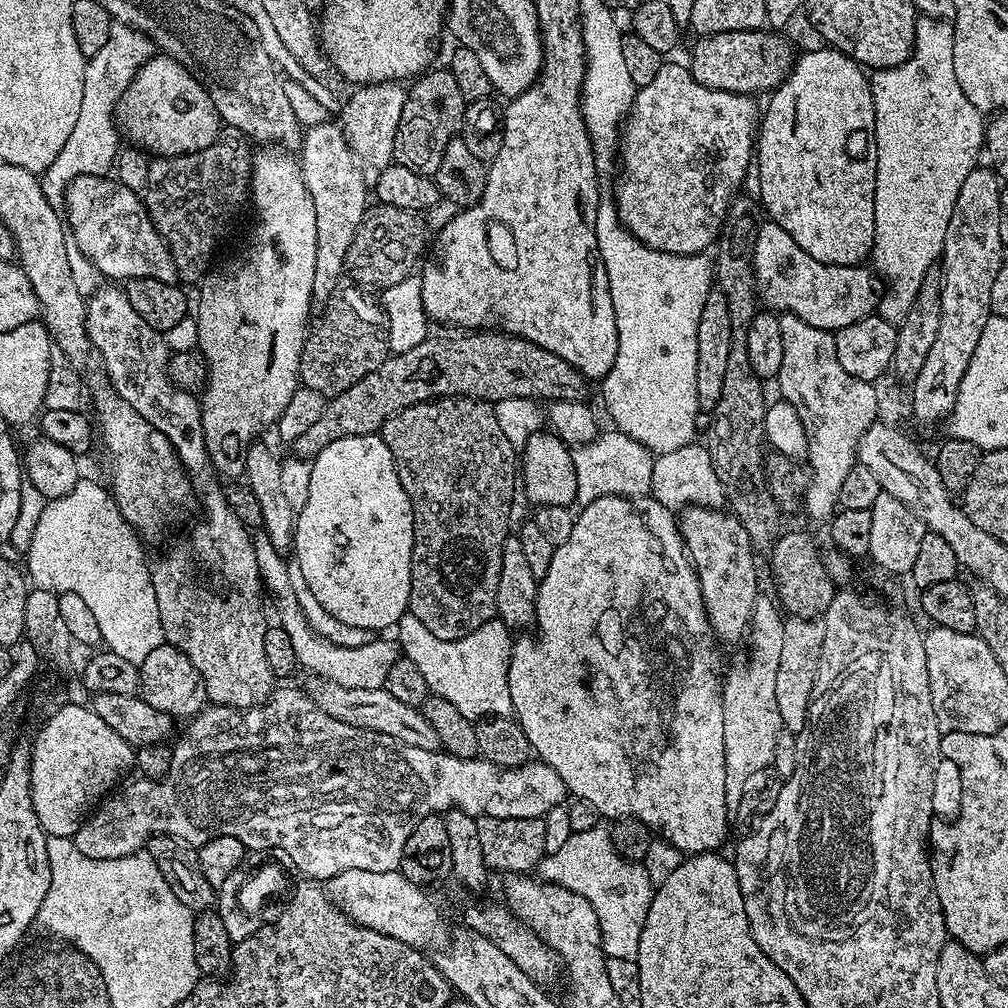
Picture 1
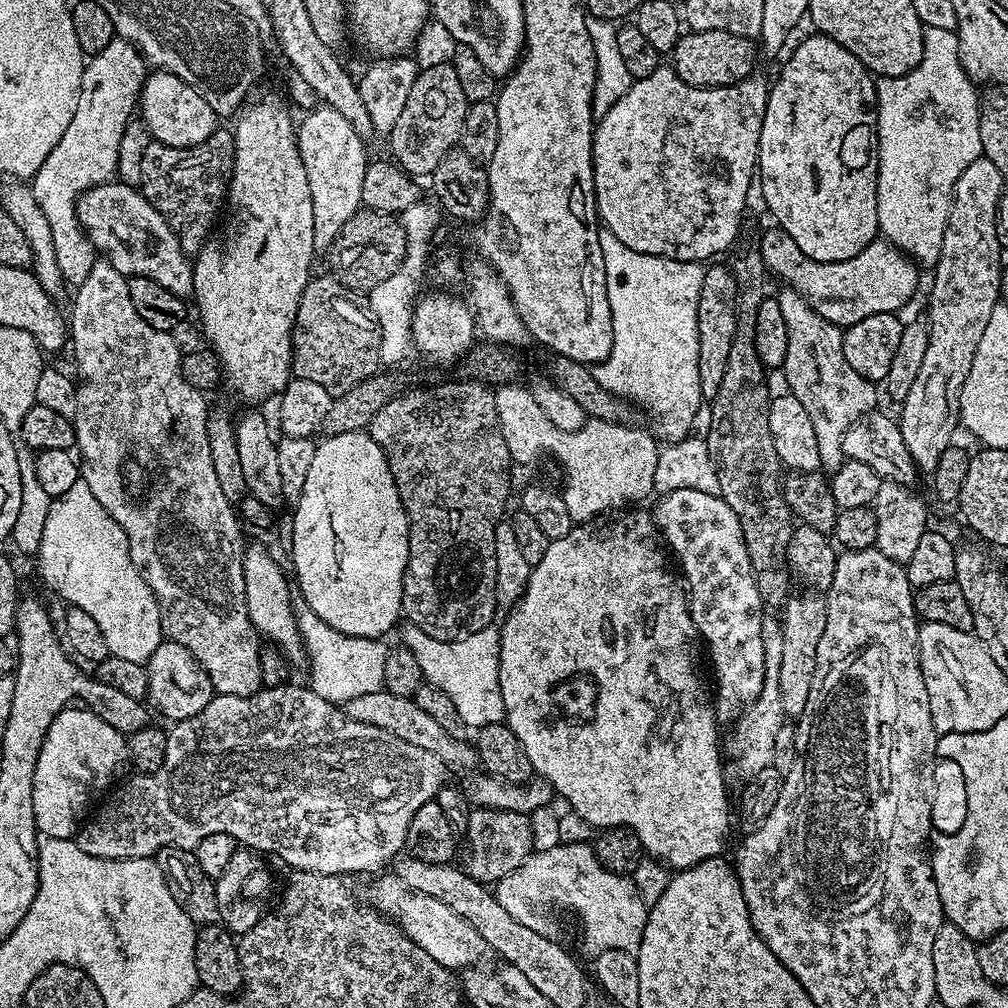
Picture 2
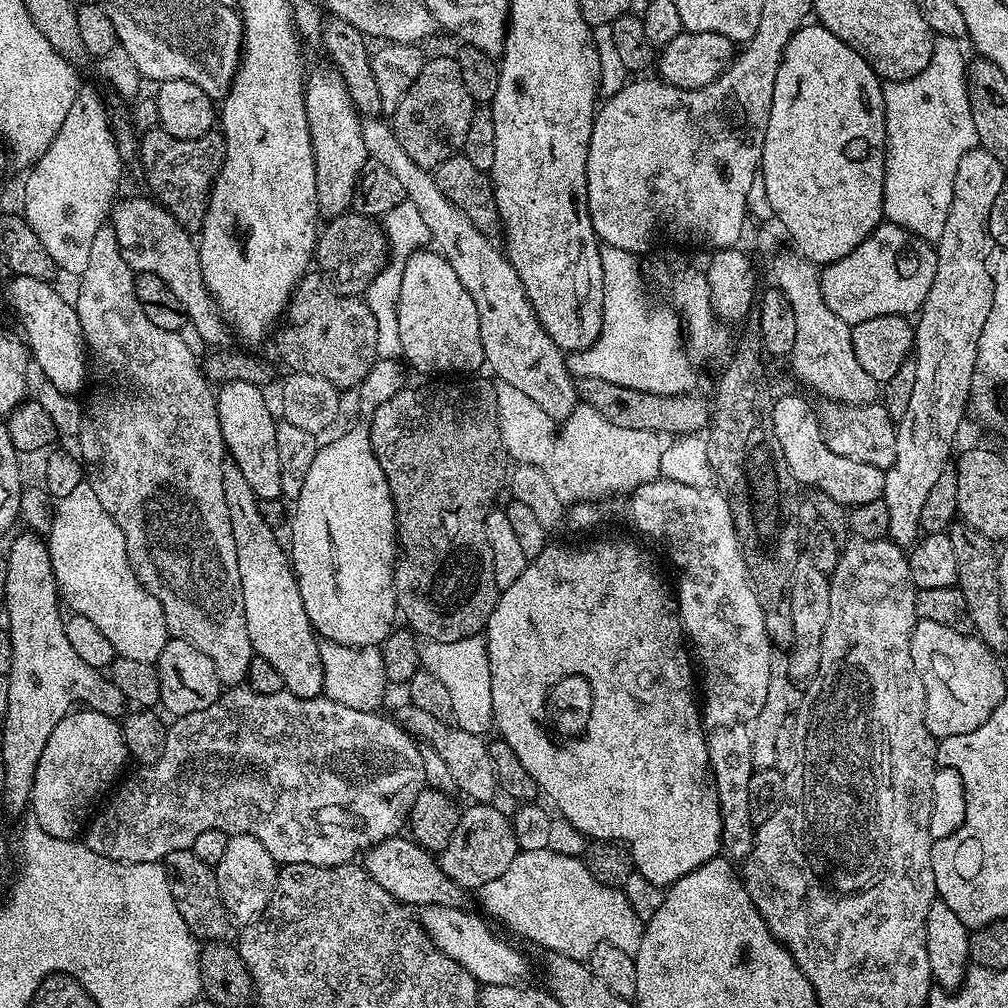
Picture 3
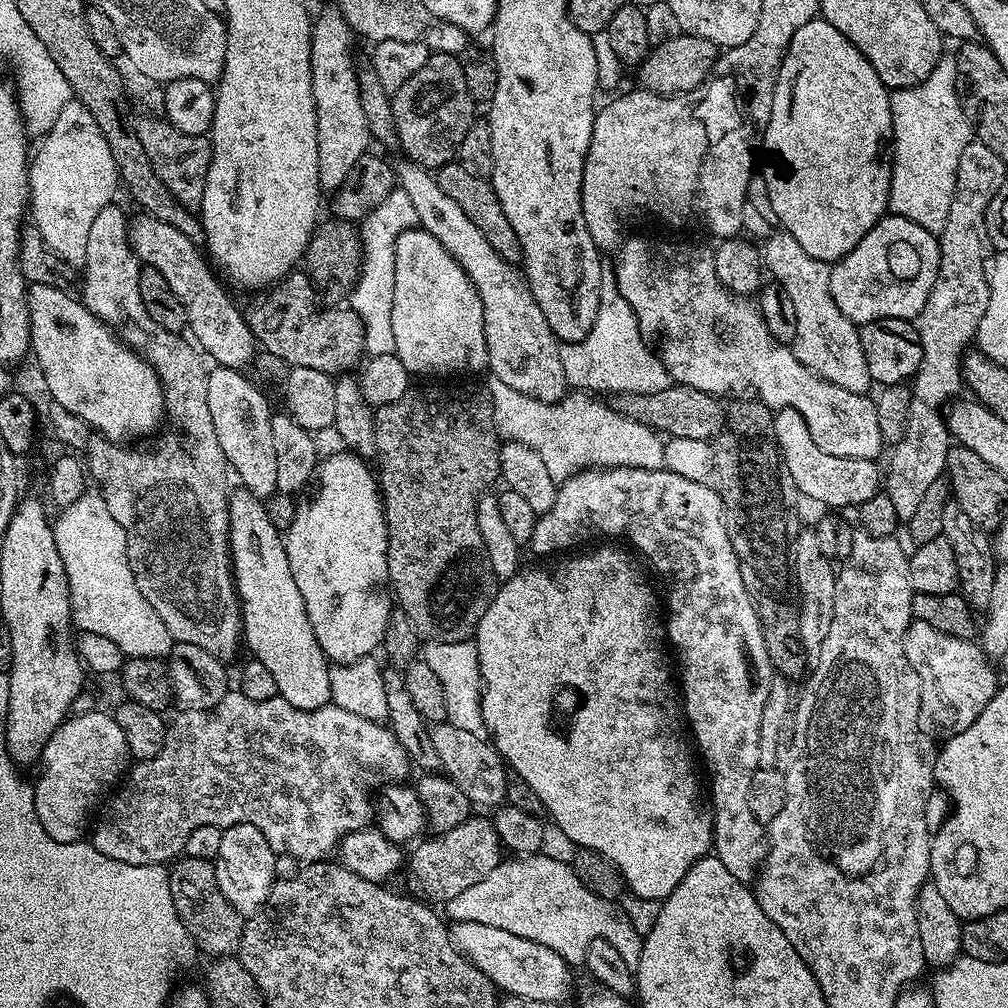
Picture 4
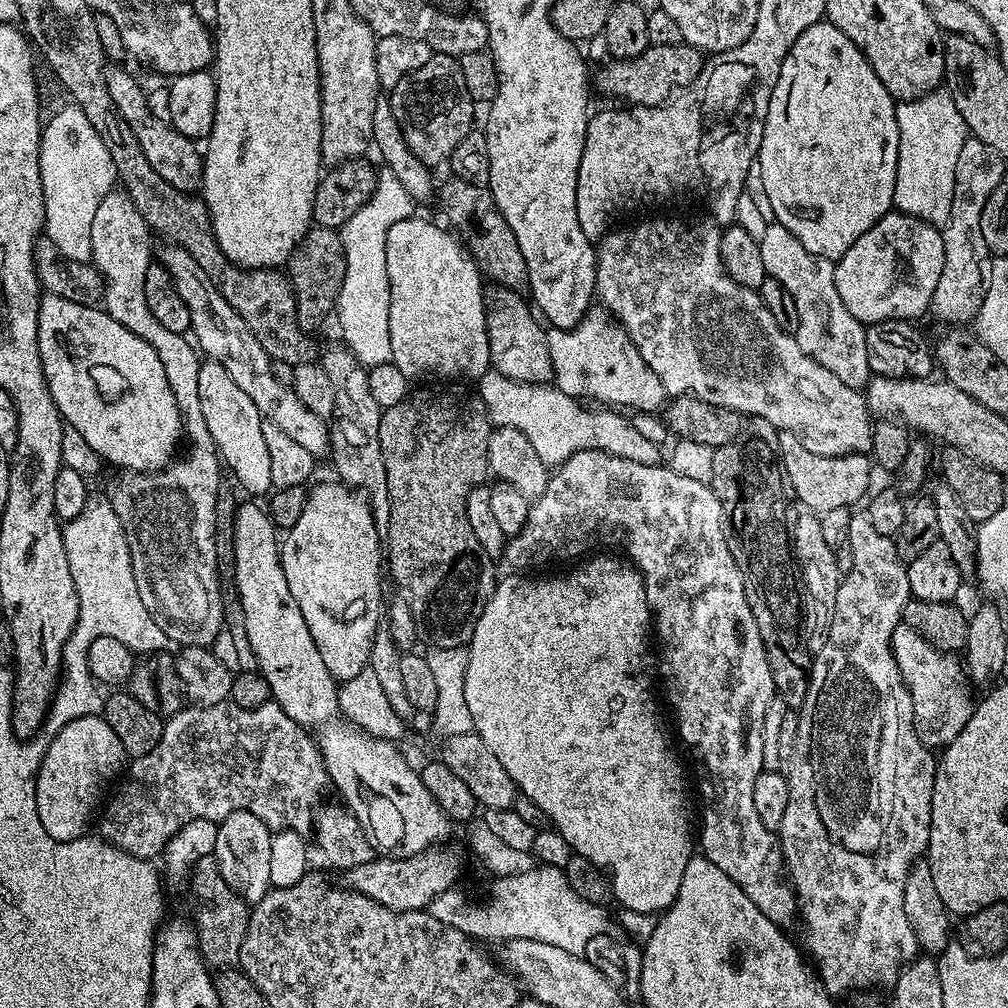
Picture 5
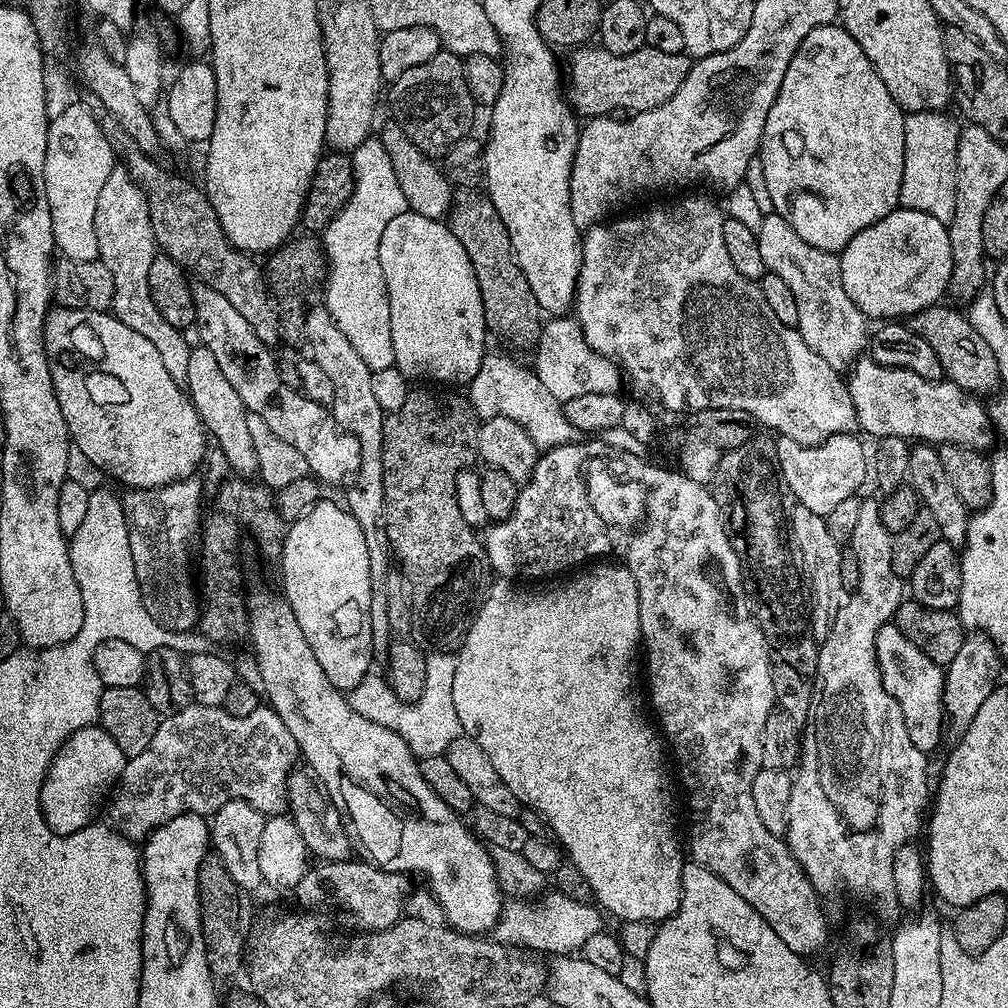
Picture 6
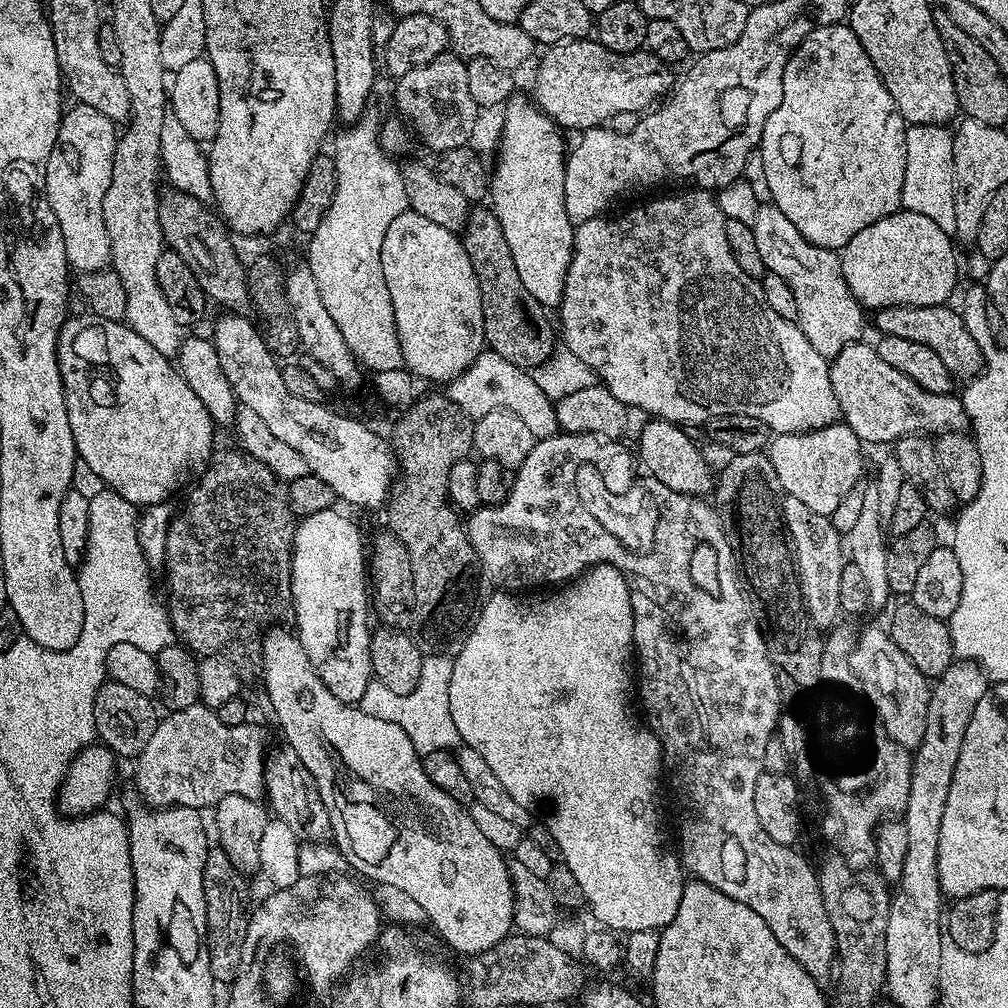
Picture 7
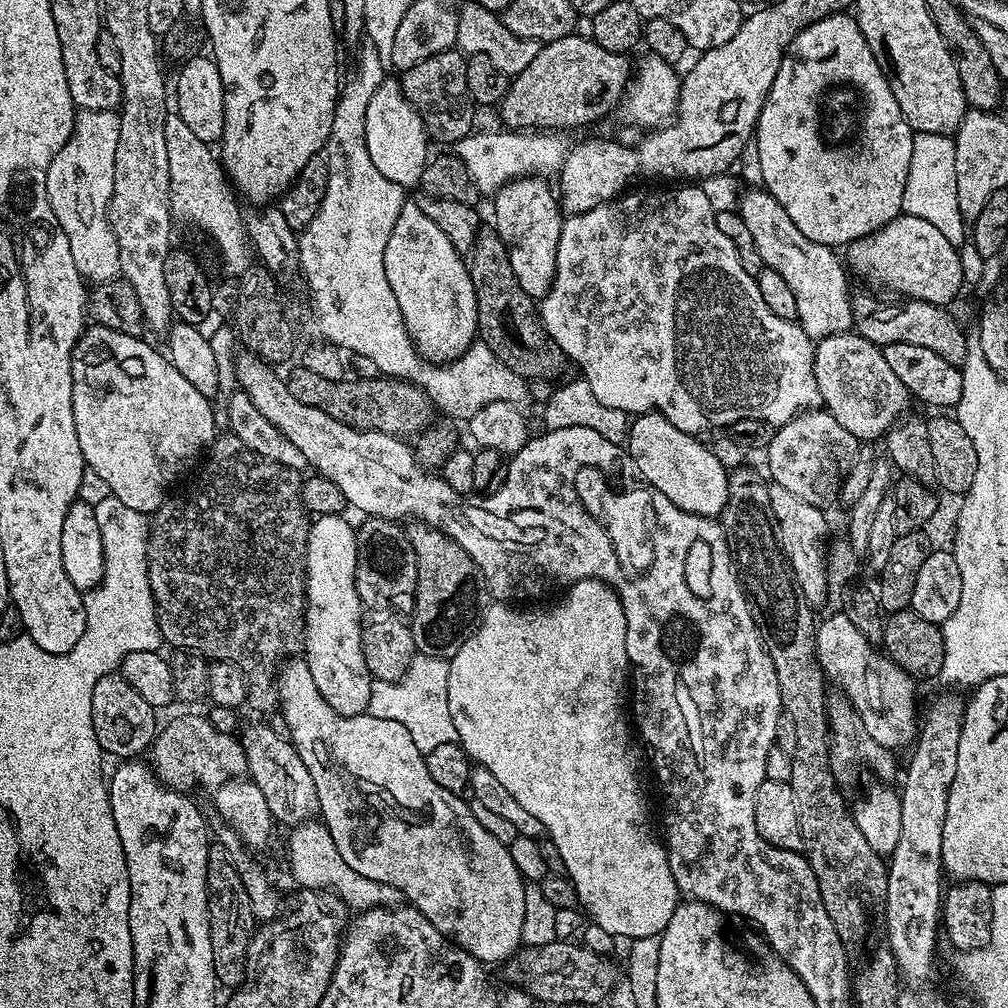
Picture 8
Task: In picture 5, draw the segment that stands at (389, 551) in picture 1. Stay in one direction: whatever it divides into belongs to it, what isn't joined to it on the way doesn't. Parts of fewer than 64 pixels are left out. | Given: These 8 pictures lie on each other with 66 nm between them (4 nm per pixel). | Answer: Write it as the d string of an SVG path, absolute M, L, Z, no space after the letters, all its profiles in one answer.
M334 482L334 484L320 484L316 489L311 489L308 492L308 501L306 502L306 510L302 510L302 518L298 518L298 522L294 522L292 528L287 529L286 535L283 537L280 545L280 561L282 562L282 570L286 574L286 584L290 586L290 594L294 594L294 602L298 602L298 610L302 610L302 618L306 618L306 626L310 630L310 638L314 638L314 646L318 646L318 654L322 654L322 662L326 662L326 670L330 670L330 674L338 682L346 681L350 678L354 678L364 668L369 667L369 660L371 658L371 643L374 642L375 626L378 624L378 620L382 615L382 604L380 608L380 568L382 572L382 538L377 534L375 530L374 518L372 517L371 510L368 507L368 501L359 491L353 490L345 483Z

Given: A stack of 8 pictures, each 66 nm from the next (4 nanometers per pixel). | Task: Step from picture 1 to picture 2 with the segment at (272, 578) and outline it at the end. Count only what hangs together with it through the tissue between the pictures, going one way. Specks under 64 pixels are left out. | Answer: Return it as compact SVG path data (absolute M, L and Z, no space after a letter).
M298 594L293 595L292 609L298 622L299 633L302 634L308 667L310 666L308 686L312 692L332 703L343 704L351 698L358 698L359 695L383 691L386 654L389 649L383 639L345 636L318 618L318 614L314 614L306 600Z

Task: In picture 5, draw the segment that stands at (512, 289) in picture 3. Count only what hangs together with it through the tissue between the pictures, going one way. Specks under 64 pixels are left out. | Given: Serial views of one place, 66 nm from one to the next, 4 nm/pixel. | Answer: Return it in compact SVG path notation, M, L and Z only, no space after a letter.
M512 290L501 293L496 305L491 305L487 313L491 367L506 374L508 378L531 384L548 384L552 380L552 363L548 345L549 333L544 332L545 325L538 319L529 301L520 297L523 295Z

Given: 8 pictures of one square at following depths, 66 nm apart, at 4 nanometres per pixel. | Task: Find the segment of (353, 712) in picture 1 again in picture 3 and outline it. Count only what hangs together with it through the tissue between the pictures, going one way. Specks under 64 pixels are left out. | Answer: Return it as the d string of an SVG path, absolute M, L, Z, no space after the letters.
M404 702L400 708L399 723L405 732L409 732L420 744L428 744L438 752L439 757L446 762L454 776L457 789L465 792L472 802L492 802L498 796L498 781L494 762L490 758L490 750L484 736L475 736L466 730L457 728L455 723L434 718L434 714L426 714L426 710L418 710L410 702Z

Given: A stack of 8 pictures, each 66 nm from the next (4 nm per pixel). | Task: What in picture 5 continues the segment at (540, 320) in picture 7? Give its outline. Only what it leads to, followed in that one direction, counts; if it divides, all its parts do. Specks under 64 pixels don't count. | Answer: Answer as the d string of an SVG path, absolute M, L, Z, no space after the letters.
M448 178L444 185L439 185L438 200L448 215L448 220L468 239L467 251L476 264L487 275L492 275L498 283L504 284L508 290L524 290L528 288L528 271L526 258L522 258L522 250L518 246L518 238L514 238L514 230L510 230L510 222L502 218L491 192L483 184L466 182Z

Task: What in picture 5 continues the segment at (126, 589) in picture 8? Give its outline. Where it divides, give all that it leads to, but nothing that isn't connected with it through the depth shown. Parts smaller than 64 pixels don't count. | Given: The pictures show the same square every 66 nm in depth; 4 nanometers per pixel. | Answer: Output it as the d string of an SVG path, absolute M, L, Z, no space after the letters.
M96 491L89 493L82 512L67 521L62 531L70 576L74 579L79 602L78 622L68 640L74 642L82 638L82 646L87 651L95 639L102 637L115 638L137 654L169 651L173 647L172 639L154 622L139 597L129 544L118 514L114 513L111 497Z

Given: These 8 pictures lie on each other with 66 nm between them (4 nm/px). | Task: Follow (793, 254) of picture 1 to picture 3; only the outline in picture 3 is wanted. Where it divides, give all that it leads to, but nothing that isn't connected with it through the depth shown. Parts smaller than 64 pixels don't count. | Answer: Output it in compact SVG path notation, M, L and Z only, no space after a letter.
M882 222L846 258L823 265L820 293L826 306L847 324L875 316L911 317L924 307L935 273L936 250L929 241L919 240L897 224Z

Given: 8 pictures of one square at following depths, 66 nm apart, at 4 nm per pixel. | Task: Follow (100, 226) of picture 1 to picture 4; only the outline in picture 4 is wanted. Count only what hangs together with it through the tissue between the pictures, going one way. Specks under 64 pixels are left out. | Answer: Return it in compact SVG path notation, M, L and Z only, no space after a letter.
M147 214L139 215L131 217L128 237L130 246L141 265L158 270L158 274L166 278L170 290L174 290L174 294L178 297L178 302L186 306L188 327L194 330L198 342L202 342L205 353L209 357L212 355L219 367L247 369L247 364L249 367L258 355L256 338L250 330L248 321L244 319L243 311L239 307L236 309L235 302L220 285L221 277L213 271L202 252L200 257L200 252L192 241L195 239L189 233L170 226L170 222L162 222Z

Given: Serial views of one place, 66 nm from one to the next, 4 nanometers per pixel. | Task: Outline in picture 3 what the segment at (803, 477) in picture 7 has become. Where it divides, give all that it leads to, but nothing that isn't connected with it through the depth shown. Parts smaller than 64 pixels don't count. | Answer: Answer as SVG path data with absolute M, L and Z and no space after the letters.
M777 395L772 401L774 434L778 434L778 446L782 446L782 454L786 458L786 466L792 477L799 477L801 472L805 482L813 484L817 493L828 495L848 510L881 499L884 495L885 469L874 466L870 462L858 462L854 458L834 454L834 450L830 450L824 442L806 445L804 453L800 456L799 412L803 404L804 400L800 396Z

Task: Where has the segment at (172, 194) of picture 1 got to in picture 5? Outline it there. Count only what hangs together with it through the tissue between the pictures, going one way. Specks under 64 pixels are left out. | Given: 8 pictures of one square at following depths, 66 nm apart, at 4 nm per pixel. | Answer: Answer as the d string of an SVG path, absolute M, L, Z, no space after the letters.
M112 66L104 73L106 90L110 90L110 98L116 103L118 114L134 130L134 138L138 138L138 146L142 146L142 154L146 154L146 162L170 182L180 192L195 193L201 187L204 178L204 157L197 141L190 136L183 136L173 128L167 119L155 116L147 108L146 92L136 85L136 80L124 66Z

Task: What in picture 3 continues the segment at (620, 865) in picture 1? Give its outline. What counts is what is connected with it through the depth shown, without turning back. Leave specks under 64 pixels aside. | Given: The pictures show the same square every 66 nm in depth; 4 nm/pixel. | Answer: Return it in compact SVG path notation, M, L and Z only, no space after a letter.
M549 848L521 850L499 878L478 889L478 896L483 911L493 921L509 924L518 935L566 958L587 961L599 944L618 946L635 957L642 942L645 921L634 914L626 894L598 882L578 856L558 854Z

